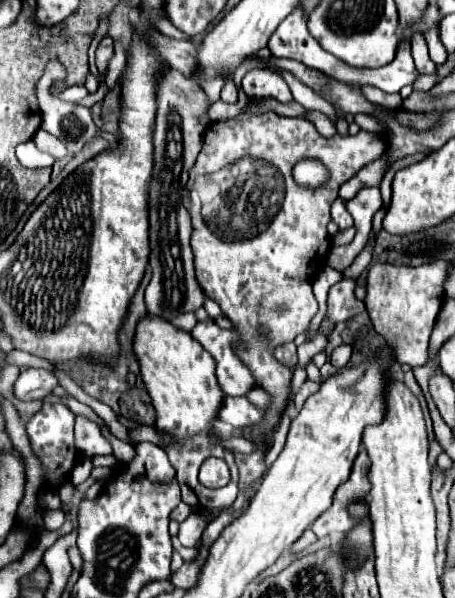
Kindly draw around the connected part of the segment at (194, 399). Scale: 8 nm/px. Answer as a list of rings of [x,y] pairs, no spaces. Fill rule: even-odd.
[[[143,315],[135,327],[133,351],[141,367],[141,377],[145,389],[151,397],[151,405],[157,413],[157,429],[175,437],[175,443],[165,451],[171,465],[177,471],[177,483],[181,487],[181,497],[185,503],[203,509],[223,509],[231,507],[237,499],[237,465],[233,453],[223,449],[217,439],[209,437],[211,423],[215,421],[217,409],[221,407],[223,393],[215,377],[213,357],[183,329],[175,327],[167,319],[157,319],[157,315]],[[207,457],[221,457],[231,471],[231,481],[225,487],[209,489],[197,479],[199,467]]]

